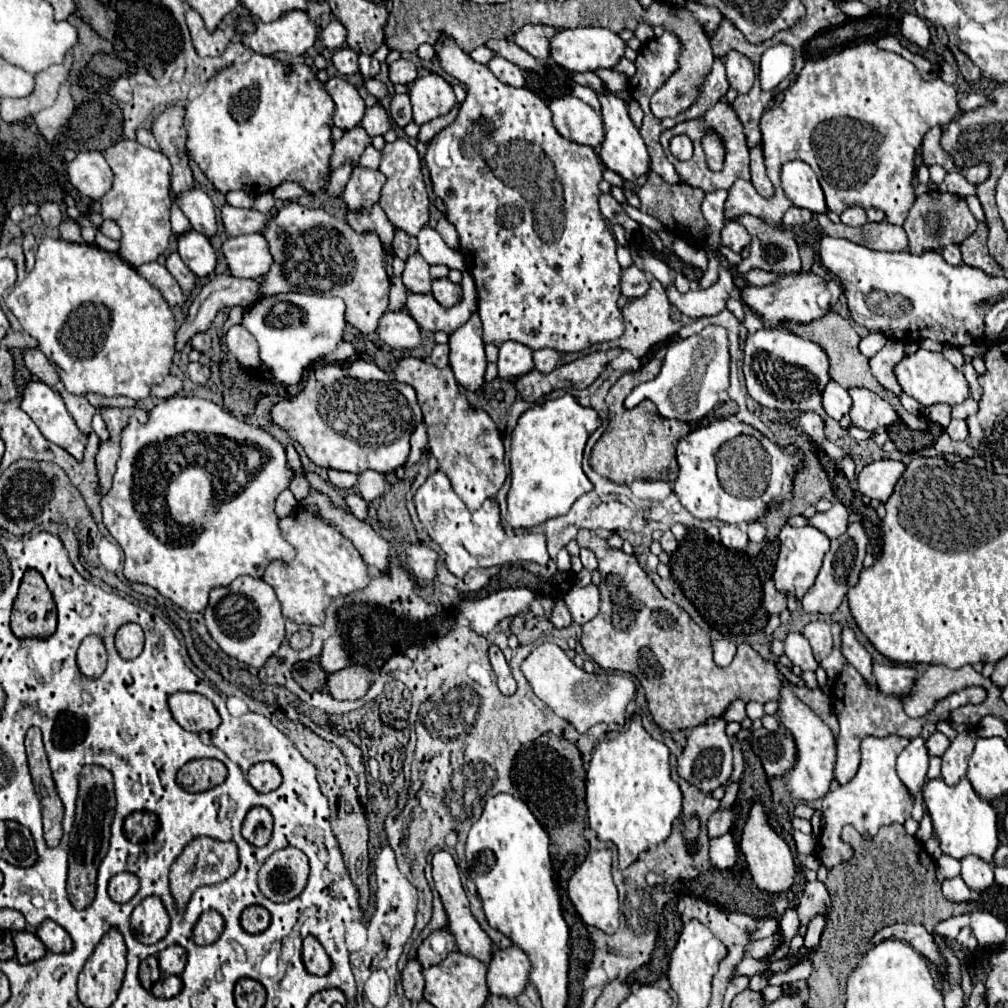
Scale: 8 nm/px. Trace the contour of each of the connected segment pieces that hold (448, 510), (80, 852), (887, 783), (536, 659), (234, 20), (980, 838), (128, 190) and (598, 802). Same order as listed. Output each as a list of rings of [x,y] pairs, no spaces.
[[[442,470],[430,474],[426,482],[416,490],[414,504],[428,536],[446,552],[448,570],[458,578],[462,578],[470,568],[490,568],[522,562],[546,564],[550,560],[544,534],[508,536],[500,524],[498,502],[494,498],[488,498],[478,510],[470,512],[452,490],[450,480]]]
[[[84,766],[80,774],[80,792],[76,804],[74,830],[70,834],[70,856],[68,856],[68,896],[76,910],[84,910],[96,896],[96,872],[110,844],[110,824],[114,818],[114,784],[112,774],[102,766]]]
[[[868,736],[862,740],[862,762],[858,768],[858,774],[844,786],[838,786],[836,790],[830,790],[822,800],[822,812],[826,816],[826,824],[820,834],[820,850],[818,856],[822,864],[830,870],[836,864],[842,864],[850,858],[850,846],[846,846],[840,840],[840,830],[850,824],[854,826],[862,836],[876,836],[880,826],[888,824],[904,824],[906,818],[910,818],[914,800],[908,794],[906,786],[896,774],[896,756],[908,746],[908,738],[900,736],[888,736],[888,738],[874,738]]]
[[[544,642],[536,646],[530,656],[522,662],[522,672],[530,682],[534,694],[550,706],[560,718],[568,720],[578,732],[586,732],[594,724],[600,722],[616,722],[624,726],[626,704],[636,694],[636,684],[624,672],[604,672],[604,674],[588,674],[578,668],[564,650],[560,650],[552,642]]]
[[[238,6],[234,12],[230,12],[228,16],[224,16],[224,20],[220,22],[220,26],[216,28],[214,34],[210,34],[204,28],[204,22],[202,22],[200,14],[196,10],[192,10],[192,8],[188,8],[188,12],[186,12],[186,22],[188,22],[190,34],[192,34],[194,48],[196,48],[196,52],[200,56],[220,56],[230,42],[240,42],[240,44],[244,44],[244,46],[252,48],[254,52],[260,52],[260,54],[288,52],[292,56],[300,56],[316,40],[316,26],[314,26],[314,22],[310,20],[310,16],[306,12],[300,12],[300,10],[292,10],[292,12],[284,14],[282,18],[278,18],[276,22],[268,22],[266,24],[258,16],[250,14],[248,8]]]
[[[942,778],[926,780],[922,786],[924,806],[932,818],[934,836],[940,844],[942,854],[948,854],[956,860],[962,860],[968,854],[974,854],[986,862],[992,862],[992,856],[998,848],[998,820],[994,808],[982,800],[972,784],[962,778],[956,786],[948,786]]]
[[[122,140],[104,150],[104,158],[114,172],[112,188],[102,198],[102,218],[114,220],[121,230],[118,255],[132,268],[154,262],[170,240],[170,172],[172,166],[162,152],[154,152],[140,142]]]
[[[640,716],[630,718],[630,724],[626,730],[616,732],[616,736],[606,736],[604,740],[596,744],[596,750],[590,760],[588,776],[586,776],[586,806],[588,806],[590,828],[596,830],[598,840],[604,840],[604,842],[610,840],[616,844],[620,870],[628,868],[634,862],[634,858],[638,858],[640,852],[664,842],[670,836],[672,824],[676,818],[680,818],[680,812],[682,812],[682,792],[670,774],[668,746],[664,742],[654,740],[644,730]]]

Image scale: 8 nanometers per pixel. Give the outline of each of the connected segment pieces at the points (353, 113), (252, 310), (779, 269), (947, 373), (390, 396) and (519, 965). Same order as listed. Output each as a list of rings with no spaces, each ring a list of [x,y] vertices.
[[[330,78],[326,82],[328,94],[336,102],[336,112],[334,112],[334,124],[342,130],[352,130],[356,124],[360,124],[366,104],[360,98],[358,90],[354,84],[350,84],[346,78]]]
[[[288,292],[274,294],[252,304],[242,318],[242,326],[256,338],[260,346],[260,358],[272,376],[284,384],[298,384],[306,370],[342,342],[346,320],[344,320],[344,300]]]
[[[748,214],[738,216],[734,220],[746,226],[746,230],[752,236],[750,256],[736,265],[740,274],[746,274],[752,268],[762,268],[766,272],[776,272],[776,274],[792,274],[802,270],[798,244],[792,230],[776,228]]]
[[[920,348],[916,354],[902,358],[902,362],[896,366],[896,378],[902,386],[902,390],[916,398],[922,406],[932,406],[932,404],[962,404],[964,400],[970,398],[970,386],[960,370],[956,370],[944,356],[942,352],[928,352]]]
[[[360,358],[348,364],[322,364],[312,368],[304,390],[298,396],[286,398],[272,408],[272,420],[282,430],[286,430],[292,440],[298,440],[308,458],[322,468],[336,468],[354,474],[366,470],[388,474],[406,464],[406,440],[422,422],[422,414],[412,386],[398,382],[392,374],[380,370],[374,362]]]
[[[518,946],[496,950],[492,962],[488,964],[488,988],[492,994],[518,998],[528,984],[528,976],[532,972],[532,964],[524,950]]]

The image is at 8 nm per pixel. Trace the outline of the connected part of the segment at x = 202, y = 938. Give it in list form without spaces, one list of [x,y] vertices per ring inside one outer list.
[[[208,910],[200,916],[196,928],[194,928],[194,942],[204,946],[218,940],[220,932],[224,930],[224,918],[216,910]]]

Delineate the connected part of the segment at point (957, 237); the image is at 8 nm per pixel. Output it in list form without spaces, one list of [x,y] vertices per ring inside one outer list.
[[[926,192],[918,196],[904,222],[904,230],[908,234],[912,254],[920,254],[926,250],[942,252],[942,248],[948,244],[964,242],[976,230],[976,226],[978,220],[972,216],[964,198],[950,192]]]

